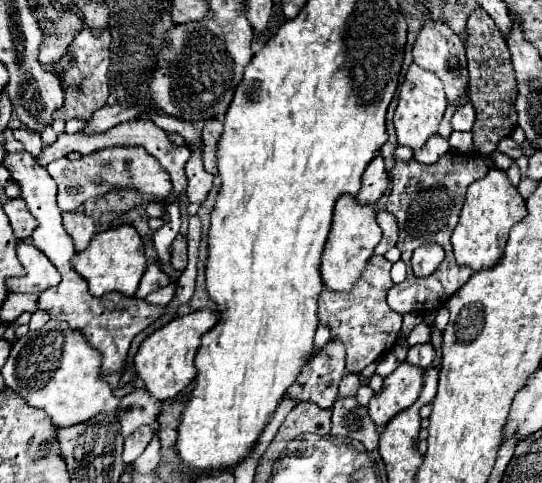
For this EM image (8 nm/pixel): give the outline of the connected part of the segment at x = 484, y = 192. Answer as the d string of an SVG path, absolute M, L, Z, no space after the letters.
M491 168L483 180L477 180L467 190L467 200L461 210L459 224L453 230L451 244L459 266L469 266L473 272L489 270L503 258L509 230L525 218L525 200L519 196L517 188L511 186L503 170Z

